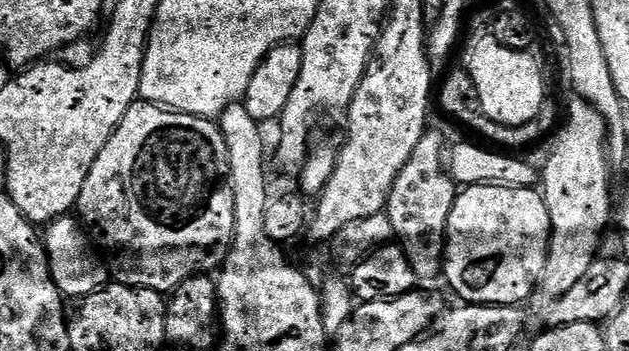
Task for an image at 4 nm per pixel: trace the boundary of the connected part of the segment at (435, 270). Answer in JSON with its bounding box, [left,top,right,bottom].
[384,130,459,281]

